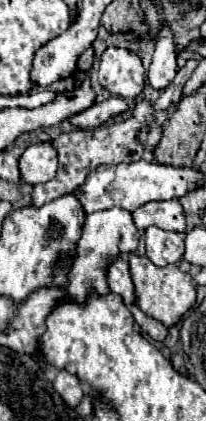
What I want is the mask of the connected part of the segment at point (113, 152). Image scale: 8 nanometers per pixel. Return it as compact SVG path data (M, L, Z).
M137 100L135 108L133 108L133 114L129 118L125 118L123 122L103 124L103 126L93 128L93 130L71 130L71 132L59 134L53 140L53 146L59 152L59 170L57 170L53 180L33 186L33 194L31 194L33 204L41 206L41 204L47 204L49 200L55 200L57 196L75 192L85 182L89 172L95 170L101 164L123 164L123 162L129 164L129 162L141 160L145 148L143 148L143 142L137 138L137 134L139 132L149 132L155 126L157 126L157 122L155 122L153 102Z

